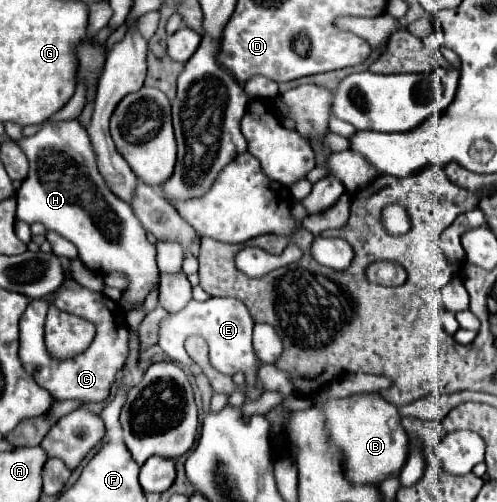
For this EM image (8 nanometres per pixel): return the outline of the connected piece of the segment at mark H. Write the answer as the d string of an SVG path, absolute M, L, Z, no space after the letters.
M77 120L69 122L53 122L43 124L43 128L31 136L17 142L21 150L29 158L29 176L23 180L19 192L17 192L17 220L23 220L27 224L41 222L47 230L59 232L63 238L71 240L79 250L79 260L93 272L109 274L115 270L121 270L129 276L129 286L125 290L125 296L129 302L139 302L147 298L147 290L159 282L159 272L155 266L155 246L149 242L145 228L135 218L129 204L115 198L111 190L107 190L97 166L95 166L95 152L91 146L91 140L85 132L85 128Z

